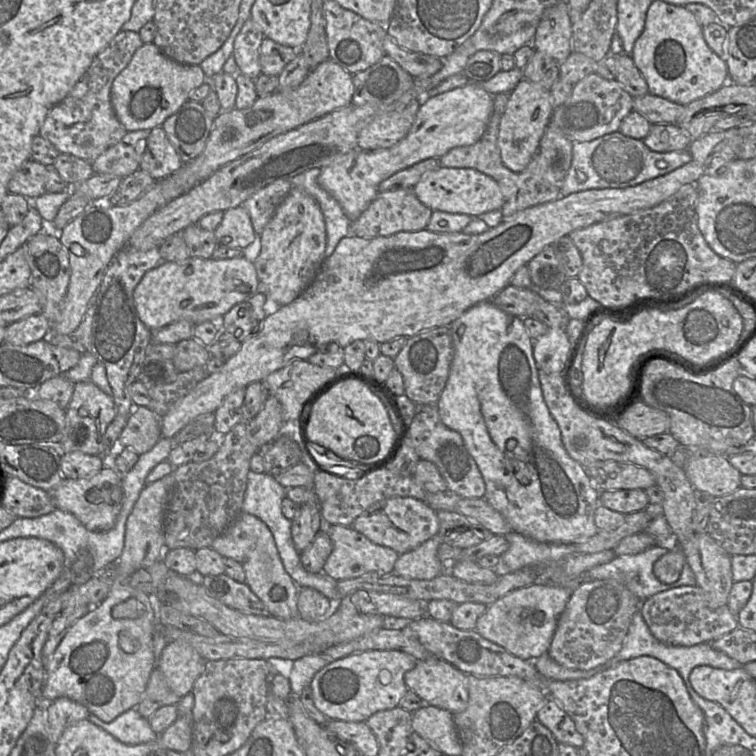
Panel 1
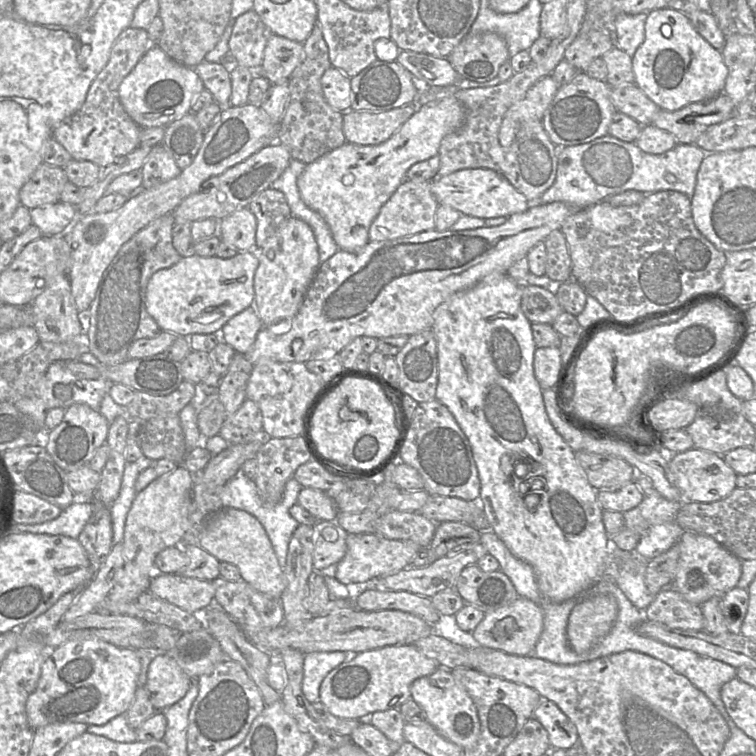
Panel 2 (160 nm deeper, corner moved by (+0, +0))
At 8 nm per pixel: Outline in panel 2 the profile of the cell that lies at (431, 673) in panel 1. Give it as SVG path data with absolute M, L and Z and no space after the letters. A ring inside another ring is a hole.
M438 667L432 674L415 679L410 686L410 694L426 713L426 720L441 736L463 749L472 747L478 741L480 720L477 708L450 670Z

